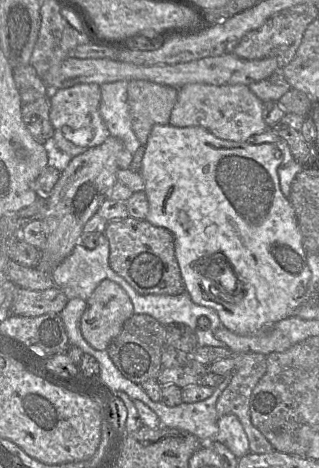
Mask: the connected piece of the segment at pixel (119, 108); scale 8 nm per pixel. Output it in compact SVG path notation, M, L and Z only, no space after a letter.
M119 80L100 85L99 112L110 136L120 139L132 155L141 144L131 125L127 102L128 82Z

